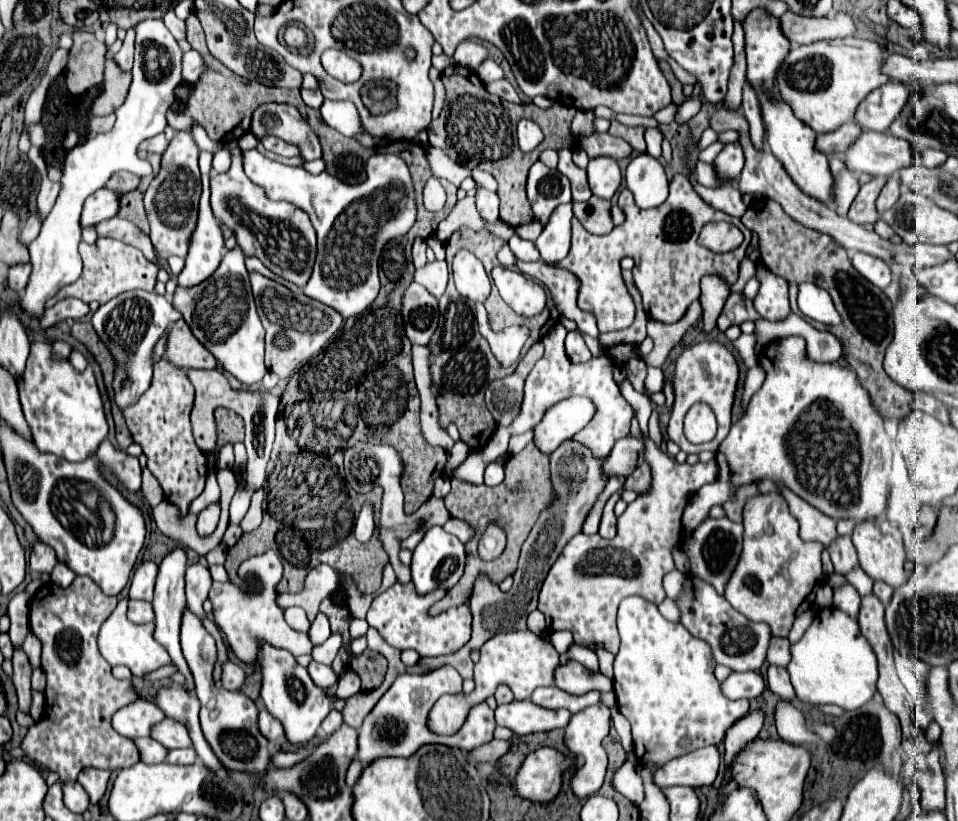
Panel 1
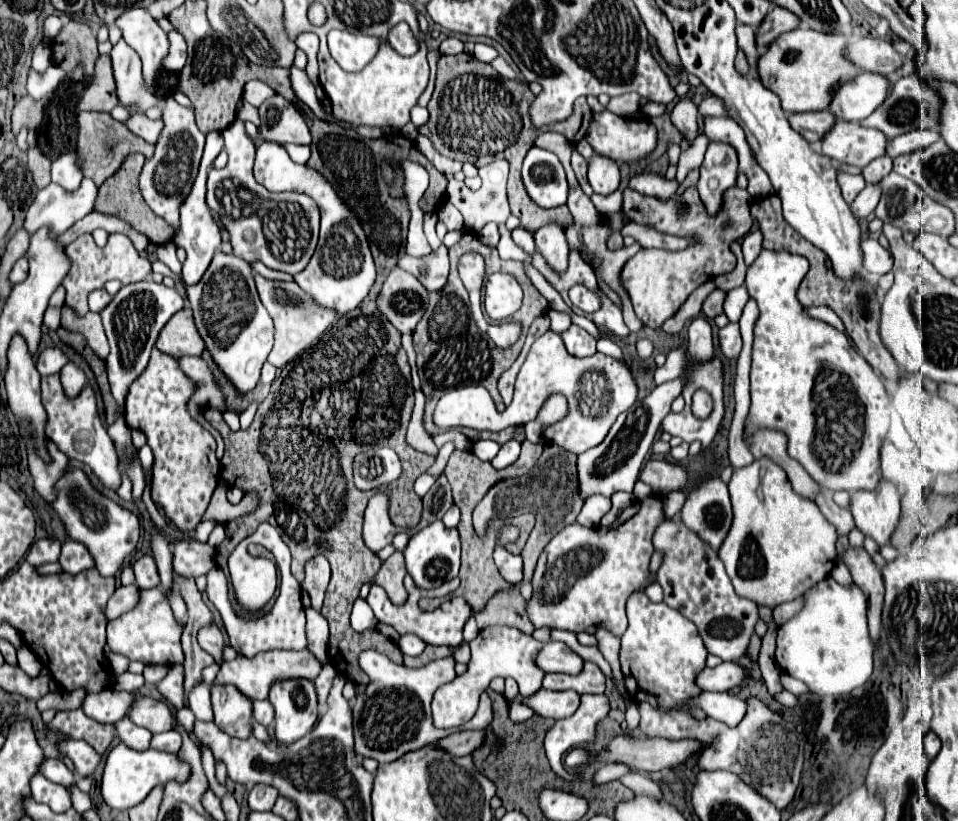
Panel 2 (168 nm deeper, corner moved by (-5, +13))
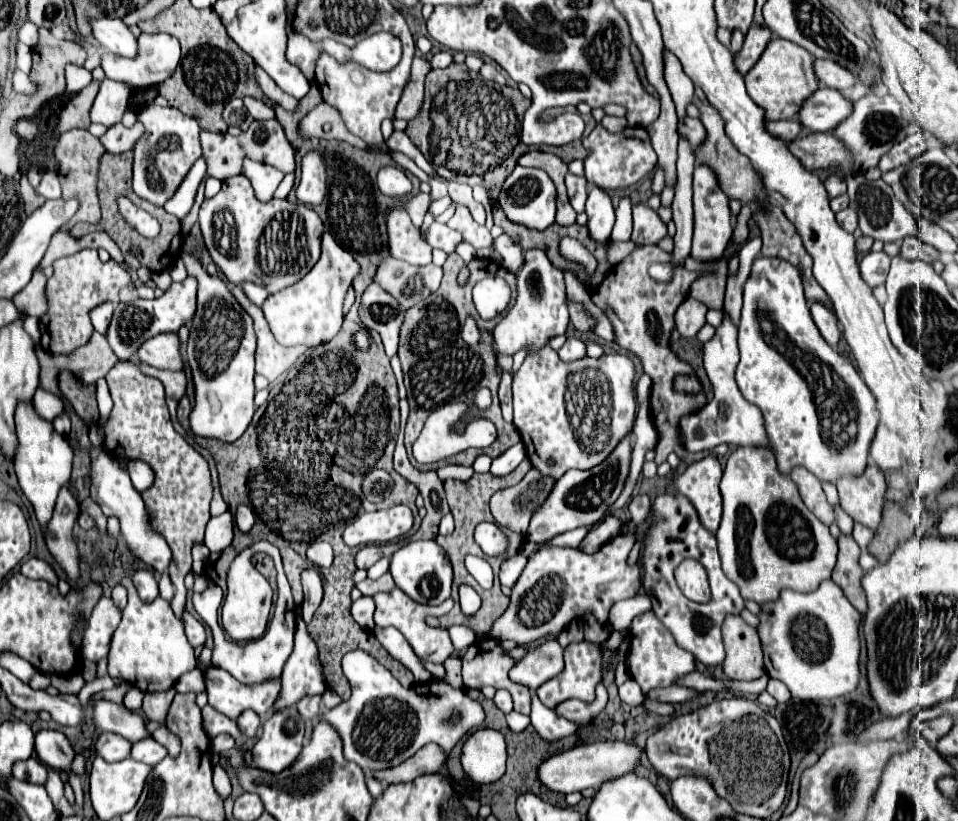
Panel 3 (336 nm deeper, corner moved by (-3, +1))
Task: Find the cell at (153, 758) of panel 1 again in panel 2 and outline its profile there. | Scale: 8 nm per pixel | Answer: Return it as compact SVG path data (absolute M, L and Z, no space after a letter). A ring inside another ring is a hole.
M120 719L114 723L114 729L116 729L116 735L120 739L120 743L124 743L126 747L130 749L136 749L136 751L144 751L150 747L150 737L152 733L134 725L130 719Z

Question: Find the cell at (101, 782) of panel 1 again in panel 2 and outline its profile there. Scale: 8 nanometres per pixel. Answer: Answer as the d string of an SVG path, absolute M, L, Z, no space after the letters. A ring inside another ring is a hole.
M62 739L62 741L56 743L56 749L58 749L60 755L72 759L72 763L76 767L76 773L82 775L82 777L92 775L94 769L98 767L98 763L100 763L100 755L86 741Z

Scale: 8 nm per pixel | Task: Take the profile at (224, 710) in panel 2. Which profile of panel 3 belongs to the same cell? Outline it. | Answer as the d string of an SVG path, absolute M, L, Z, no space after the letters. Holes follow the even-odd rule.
M216 735L216 737L212 739L212 749L214 749L216 753L228 751L228 749L232 749L232 747L234 747L234 739L232 739L230 735Z

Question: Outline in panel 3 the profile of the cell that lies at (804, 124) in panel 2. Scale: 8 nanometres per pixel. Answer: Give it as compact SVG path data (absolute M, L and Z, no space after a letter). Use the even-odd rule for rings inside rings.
M768 121L766 127L768 127L768 131L770 131L774 137L784 139L784 141L788 141L788 143L804 135L804 127L802 127L798 121Z

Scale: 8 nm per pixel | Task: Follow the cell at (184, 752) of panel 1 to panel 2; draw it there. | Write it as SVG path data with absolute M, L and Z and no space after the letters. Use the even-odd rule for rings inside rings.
M164 731L164 733L156 733L150 739L150 747L158 749L158 751L166 751L166 753L178 753L178 749L182 745L180 741L182 741L182 737L178 737L178 733Z

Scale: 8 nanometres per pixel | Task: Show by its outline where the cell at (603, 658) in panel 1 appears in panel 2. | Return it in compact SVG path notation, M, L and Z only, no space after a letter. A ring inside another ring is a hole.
M600 627L596 631L598 637L598 649L602 651L602 655L606 657L606 661L612 665L614 671L614 679L622 679L622 671L620 671L620 663L618 663L618 649L620 649L620 637L616 637L614 633L610 633L608 629Z

